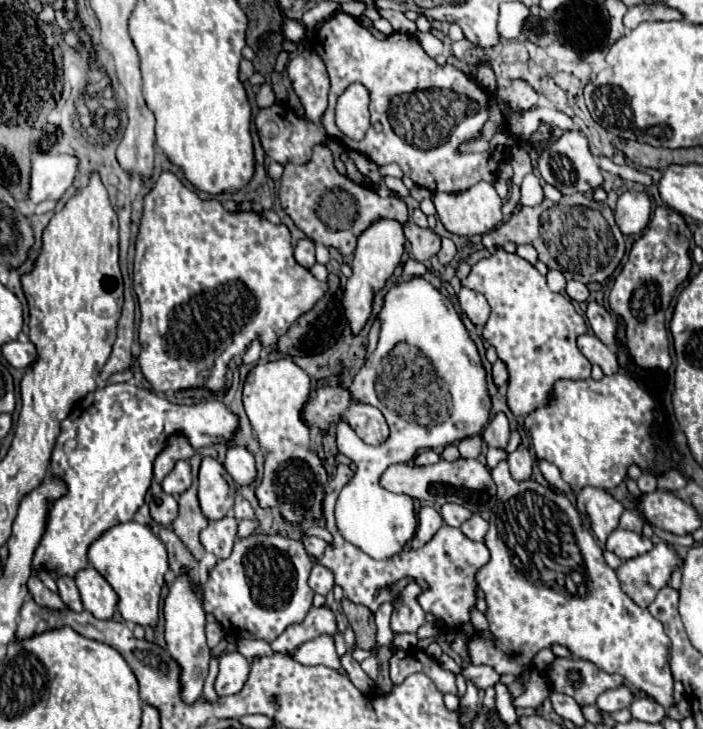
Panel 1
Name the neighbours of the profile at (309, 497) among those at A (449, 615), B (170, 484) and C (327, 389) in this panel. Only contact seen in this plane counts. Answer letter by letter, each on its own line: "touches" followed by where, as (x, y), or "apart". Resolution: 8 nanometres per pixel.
A: touches (322, 501)
B: apart
C: touches (302, 417)

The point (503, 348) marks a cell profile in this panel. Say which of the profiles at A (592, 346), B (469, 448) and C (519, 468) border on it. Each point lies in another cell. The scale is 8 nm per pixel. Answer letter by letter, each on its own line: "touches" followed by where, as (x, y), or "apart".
A: touches (580, 350)
B: apart
C: apart

